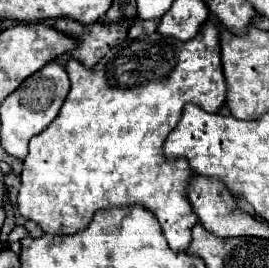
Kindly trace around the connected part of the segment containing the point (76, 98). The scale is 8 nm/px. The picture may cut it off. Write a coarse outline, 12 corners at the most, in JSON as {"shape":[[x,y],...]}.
{"shape":[[219,20],[93,68],[31,138],[17,198],[47,234],[141,204],[171,250],[199,222],[163,144],[225,106]]}

